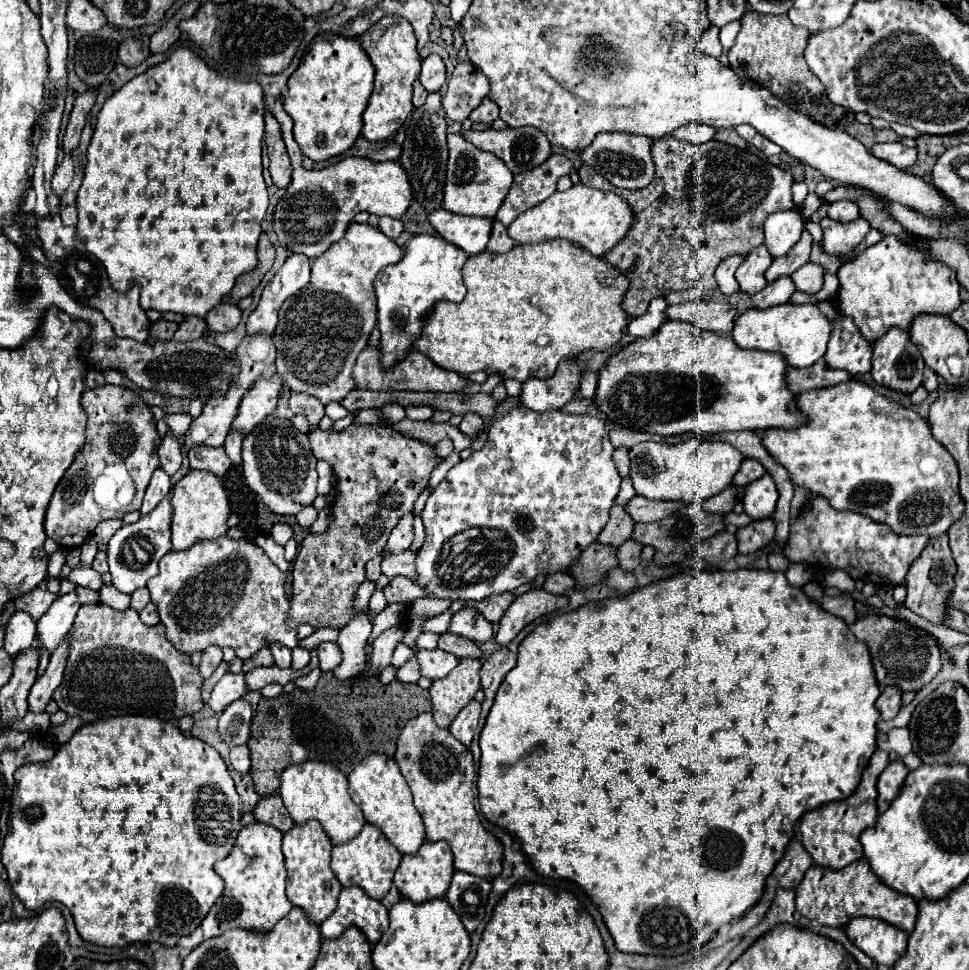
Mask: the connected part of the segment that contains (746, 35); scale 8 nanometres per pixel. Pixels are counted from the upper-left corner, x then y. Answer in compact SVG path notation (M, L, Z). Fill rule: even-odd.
M747 12L741 18L741 32L735 40L735 46L729 50L729 66L733 68L735 74L749 80L757 80L763 88L773 92L775 98L785 100L785 104L791 106L793 110L813 118L815 122L827 128L841 130L855 136L857 140L863 142L867 150L871 150L873 144L879 144L879 142L899 142L901 136L895 134L891 128L879 130L879 128L873 128L871 124L863 126L855 120L855 114L851 110L827 100L823 84L817 80L815 74L809 72L805 62L803 52L805 52L807 40L809 40L809 32L805 28L803 30L795 28L785 14L763 16L757 12Z

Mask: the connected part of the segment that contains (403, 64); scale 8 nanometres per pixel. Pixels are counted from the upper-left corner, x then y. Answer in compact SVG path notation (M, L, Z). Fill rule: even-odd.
M385 16L379 24L371 26L361 36L361 46L375 66L375 90L369 98L369 106L363 112L363 136L369 142L381 142L391 138L407 120L413 110L413 82L421 70L421 56L417 52L417 38L411 24L399 16Z

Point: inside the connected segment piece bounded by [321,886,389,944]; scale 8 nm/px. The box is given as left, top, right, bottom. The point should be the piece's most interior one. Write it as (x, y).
(355, 908)

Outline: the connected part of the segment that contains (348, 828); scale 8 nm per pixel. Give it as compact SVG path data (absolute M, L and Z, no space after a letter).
M307 760L303 764L287 766L283 770L279 794L281 794L283 804L287 806L295 824L307 822L309 818L319 820L321 826L325 828L327 836L331 838L331 842L341 844L341 842L355 838L365 824L363 812L351 800L347 786L349 786L347 776L343 772L339 772L339 768L335 768L333 764L319 762L319 760Z

